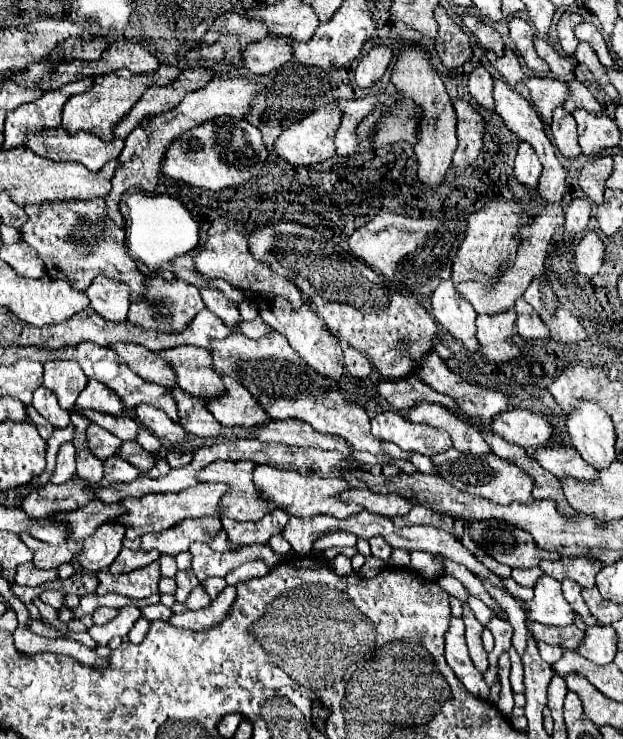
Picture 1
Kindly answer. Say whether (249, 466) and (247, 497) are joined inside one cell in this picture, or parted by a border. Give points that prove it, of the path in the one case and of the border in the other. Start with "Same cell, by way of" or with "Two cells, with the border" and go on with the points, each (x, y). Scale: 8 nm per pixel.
Same cell, by way of (238, 469)

